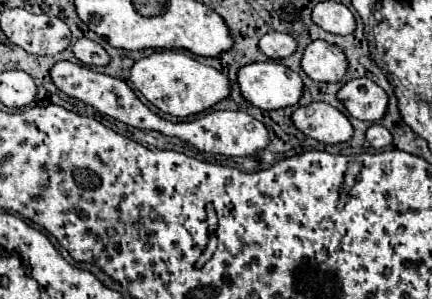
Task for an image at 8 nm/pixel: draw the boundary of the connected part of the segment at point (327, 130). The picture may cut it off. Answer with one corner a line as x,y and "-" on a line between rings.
319,101
305,107
297,107
291,115
291,121
301,133
321,143
343,143
349,141
353,135
353,127
347,115

